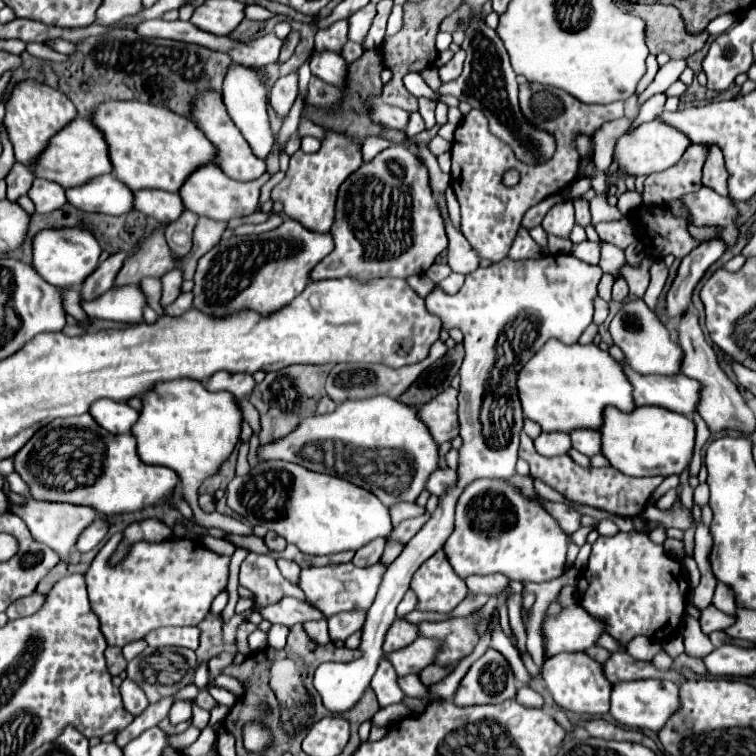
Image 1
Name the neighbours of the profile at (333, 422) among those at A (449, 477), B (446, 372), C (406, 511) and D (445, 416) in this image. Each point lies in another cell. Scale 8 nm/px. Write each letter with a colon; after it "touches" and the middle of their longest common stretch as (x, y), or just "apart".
A: touches (429, 476)
B: touches (406, 403)
C: touches (401, 501)
D: touches (426, 426)

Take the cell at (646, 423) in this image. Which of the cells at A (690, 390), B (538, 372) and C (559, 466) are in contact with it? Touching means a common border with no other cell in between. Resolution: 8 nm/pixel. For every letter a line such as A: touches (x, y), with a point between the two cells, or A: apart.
A: touches (665, 408)
B: touches (617, 409)
C: touches (634, 476)

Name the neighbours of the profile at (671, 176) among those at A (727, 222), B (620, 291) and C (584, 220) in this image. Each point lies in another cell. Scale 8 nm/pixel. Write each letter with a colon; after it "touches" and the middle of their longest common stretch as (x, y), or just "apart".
A: touches (690, 192)
B: apart
C: apart

